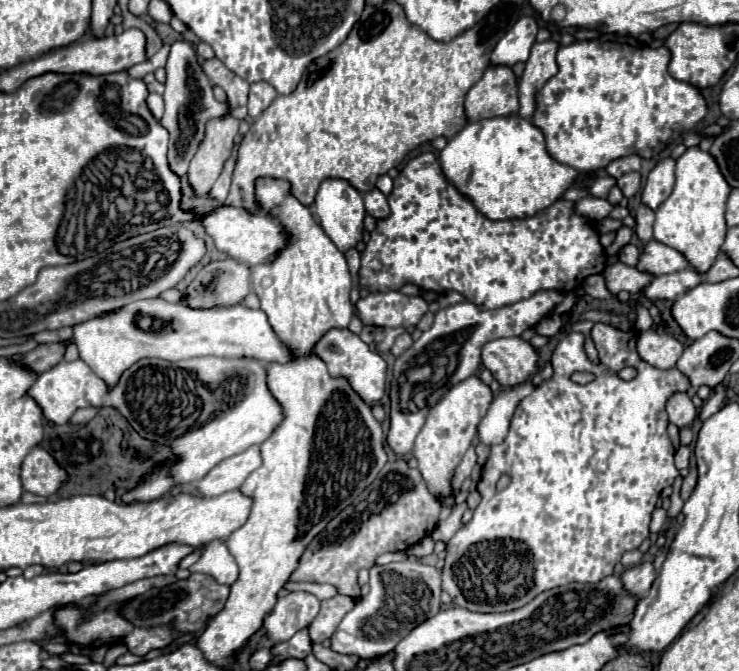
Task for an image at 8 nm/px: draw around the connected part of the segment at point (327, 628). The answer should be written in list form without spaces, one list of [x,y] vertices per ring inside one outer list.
[[[336,595],[332,599],[322,601],[320,605],[320,613],[316,615],[316,619],[310,623],[310,637],[314,643],[324,643],[326,639],[330,639],[338,627],[338,623],[342,621],[342,617],[354,609],[356,599],[348,597],[348,595]]]

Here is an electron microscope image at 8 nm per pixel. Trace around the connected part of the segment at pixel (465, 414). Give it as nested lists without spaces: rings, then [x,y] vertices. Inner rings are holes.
[[[472,375],[472,377],[452,385],[440,397],[440,401],[428,411],[426,423],[416,437],[412,453],[418,459],[418,469],[420,469],[422,477],[428,481],[430,491],[434,491],[434,495],[438,495],[444,501],[444,505],[452,503],[450,479],[452,479],[454,467],[462,461],[462,455],[472,445],[478,419],[482,419],[482,415],[486,415],[490,401],[492,401],[490,387],[478,375]]]

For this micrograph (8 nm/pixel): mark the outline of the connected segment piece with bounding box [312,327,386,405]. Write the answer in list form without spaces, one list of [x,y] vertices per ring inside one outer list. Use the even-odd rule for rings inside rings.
[[[332,327],[318,339],[312,353],[326,363],[330,377],[344,377],[368,405],[380,405],[386,391],[386,361],[378,351],[372,351],[356,333],[346,327]]]

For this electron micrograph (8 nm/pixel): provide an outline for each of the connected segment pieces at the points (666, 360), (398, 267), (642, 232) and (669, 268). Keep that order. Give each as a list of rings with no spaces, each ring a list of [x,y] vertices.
[[[644,331],[638,339],[638,353],[644,361],[658,369],[672,369],[680,359],[684,345],[668,333],[660,335],[656,331]]]
[[[422,153],[404,165],[400,175],[394,179],[388,205],[390,215],[376,221],[376,229],[370,233],[370,241],[360,255],[362,261],[358,269],[358,289],[366,287],[372,293],[398,291],[404,283],[414,283],[424,291],[434,293],[456,291],[478,309],[498,309],[528,299],[536,291],[576,291],[582,287],[582,277],[586,279],[606,269],[606,253],[600,245],[594,221],[578,215],[574,211],[574,201],[558,199],[554,205],[528,219],[490,221],[444,177],[440,161],[434,153]]]
[[[642,203],[636,211],[636,235],[640,237],[640,241],[648,243],[652,239],[652,225],[654,225],[654,211]]]
[[[652,239],[652,241],[644,247],[644,253],[640,255],[638,269],[640,269],[640,271],[648,271],[648,273],[652,273],[652,275],[664,275],[664,273],[682,271],[682,269],[686,269],[688,265],[690,265],[688,259],[686,259],[680,251],[676,251],[676,249],[668,247],[668,245]]]

